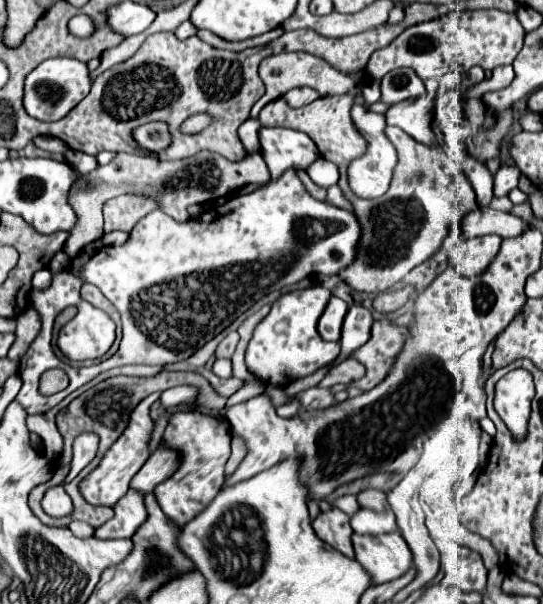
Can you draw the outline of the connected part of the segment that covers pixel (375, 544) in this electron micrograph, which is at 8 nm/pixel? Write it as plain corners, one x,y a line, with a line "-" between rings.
399,531
385,535
353,535
355,561
365,567
371,585
381,585
405,575
413,565
411,551

